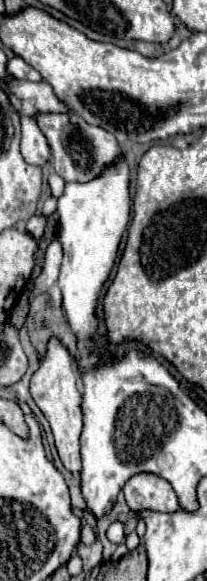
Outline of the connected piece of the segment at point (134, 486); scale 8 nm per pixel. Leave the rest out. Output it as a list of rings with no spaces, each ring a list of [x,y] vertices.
[[[138,473],[130,477],[124,485],[124,495],[128,507],[136,513],[146,509],[160,513],[176,513],[182,509],[172,485],[152,473]]]

